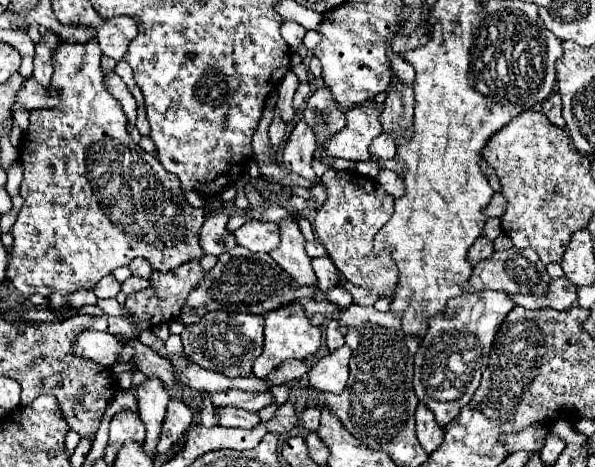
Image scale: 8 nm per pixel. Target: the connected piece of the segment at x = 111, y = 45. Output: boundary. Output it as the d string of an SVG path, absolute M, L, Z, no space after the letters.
M114 17L104 21L97 29L97 38L104 55L120 61L126 53L126 47L136 37L138 25L132 17Z

